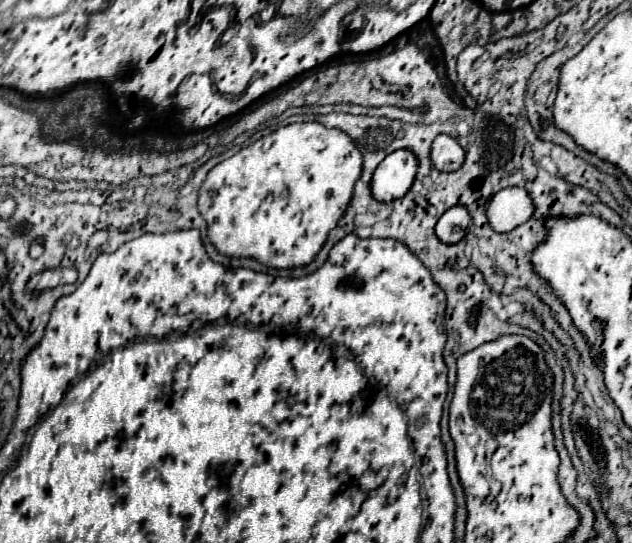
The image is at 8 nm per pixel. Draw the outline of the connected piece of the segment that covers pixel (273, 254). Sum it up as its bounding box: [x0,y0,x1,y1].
[198,121,362,269]

